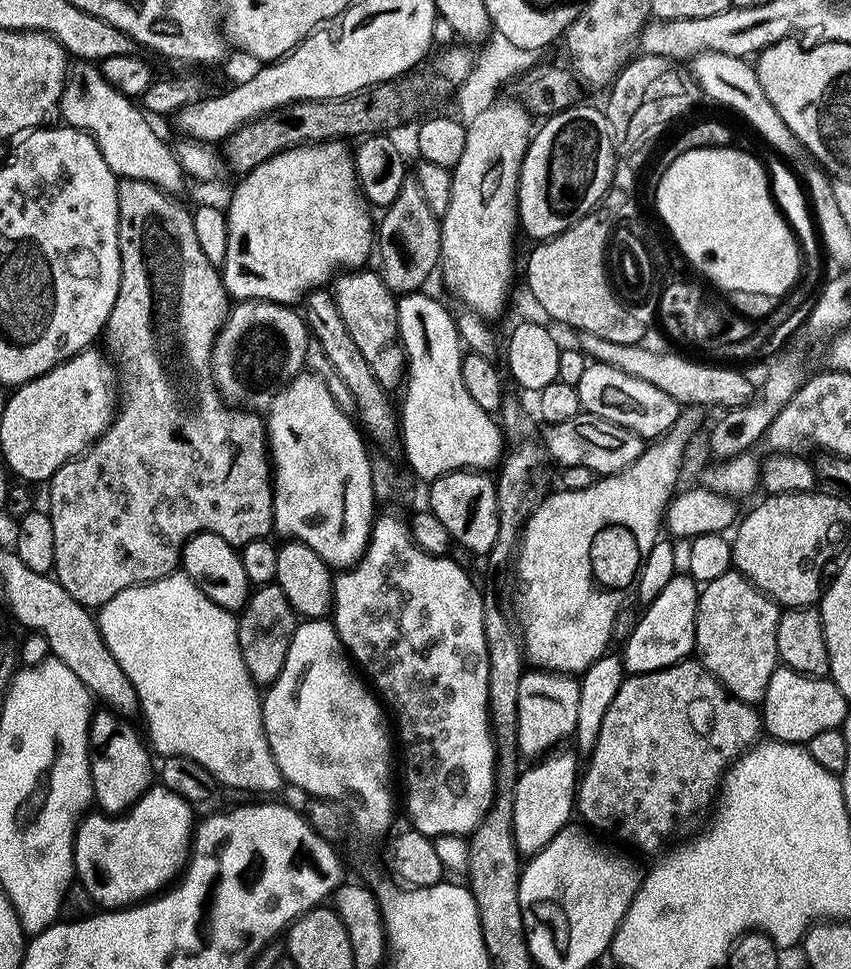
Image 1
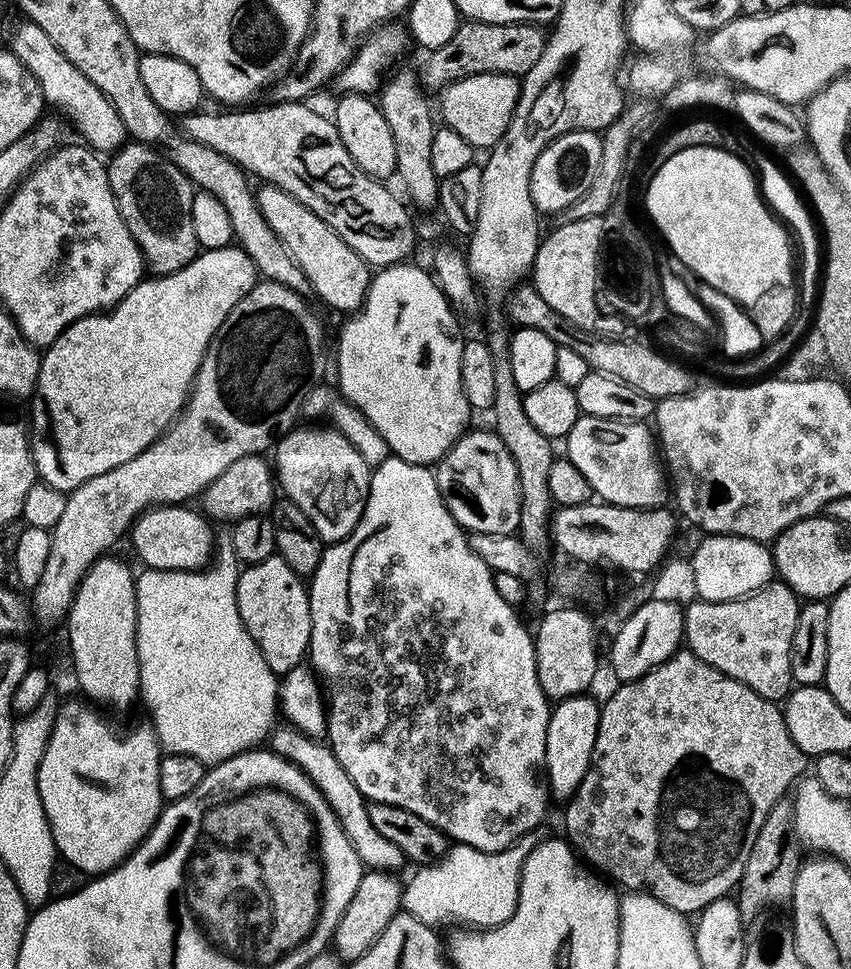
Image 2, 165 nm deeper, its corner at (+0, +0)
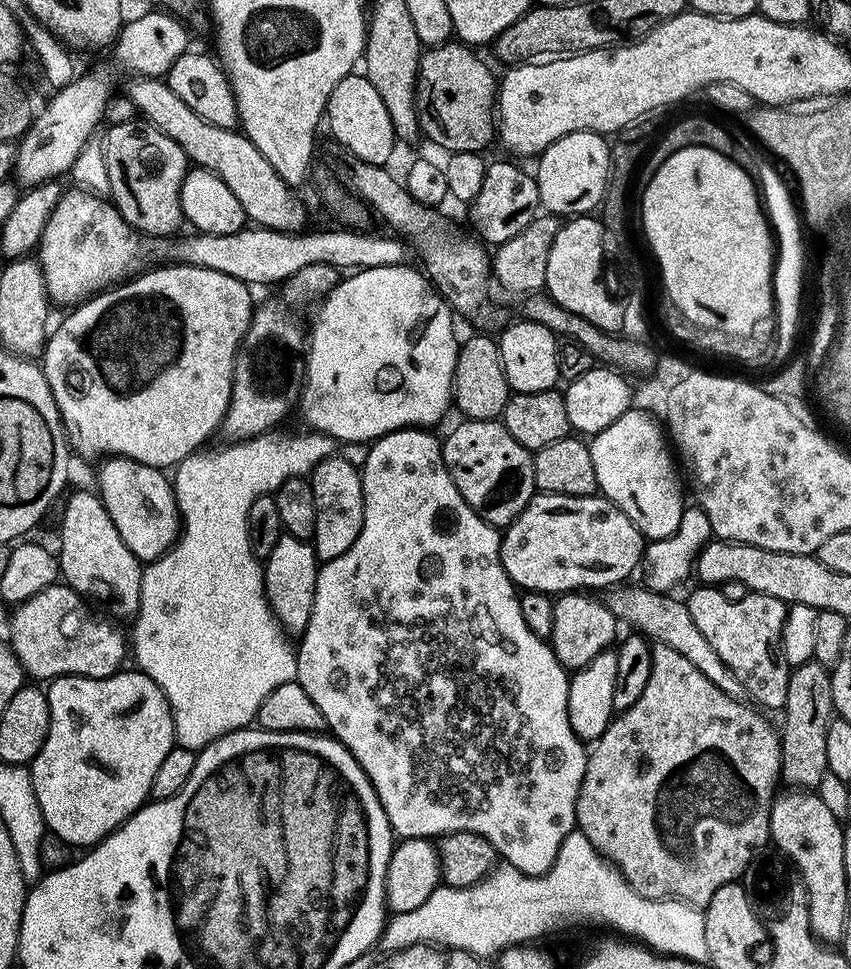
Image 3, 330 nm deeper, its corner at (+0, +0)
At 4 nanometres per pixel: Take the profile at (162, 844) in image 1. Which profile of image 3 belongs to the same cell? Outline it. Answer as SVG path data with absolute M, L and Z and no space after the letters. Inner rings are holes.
M121 670L101 680L86 678L85 676L58 676L47 685L48 705L50 706L50 730L42 750L31 762L32 779L30 779L30 785L38 798L38 806L42 810L42 818L47 831L51 835L62 838L69 846L77 846L76 844L95 846L105 836L116 831L128 819L130 809L133 807L133 805L131 806L132 799L135 796L140 799L140 802L149 799L150 782L154 782L154 774L158 770L158 765L166 758L166 754L170 754L170 750L176 744L176 723L172 721L172 708L168 705L167 698L164 697L164 691L145 672L131 671Z

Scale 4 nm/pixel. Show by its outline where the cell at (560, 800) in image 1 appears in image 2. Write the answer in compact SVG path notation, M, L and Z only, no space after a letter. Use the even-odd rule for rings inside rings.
M588 694L569 696L551 709L546 726L546 750L543 771L551 795L561 802L575 796L582 778L592 761L594 742L598 734L601 705Z

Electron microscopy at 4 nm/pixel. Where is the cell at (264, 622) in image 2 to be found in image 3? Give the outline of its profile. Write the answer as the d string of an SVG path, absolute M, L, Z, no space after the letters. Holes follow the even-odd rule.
M287 534L281 535L274 550L270 550L270 554L263 561L264 593L272 613L289 633L303 633L304 627L308 625L314 606L317 567L318 557L315 547L307 540L294 542Z

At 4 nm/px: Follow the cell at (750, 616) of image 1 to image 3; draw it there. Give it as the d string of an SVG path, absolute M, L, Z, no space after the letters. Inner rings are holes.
M696 586L686 603L694 626L702 630L702 635L710 646L726 662L726 666L742 682L745 693L761 709L783 709L788 689L790 663L784 657L784 619L790 612L789 605L778 598L763 596L753 592L741 601L730 601L716 586Z

